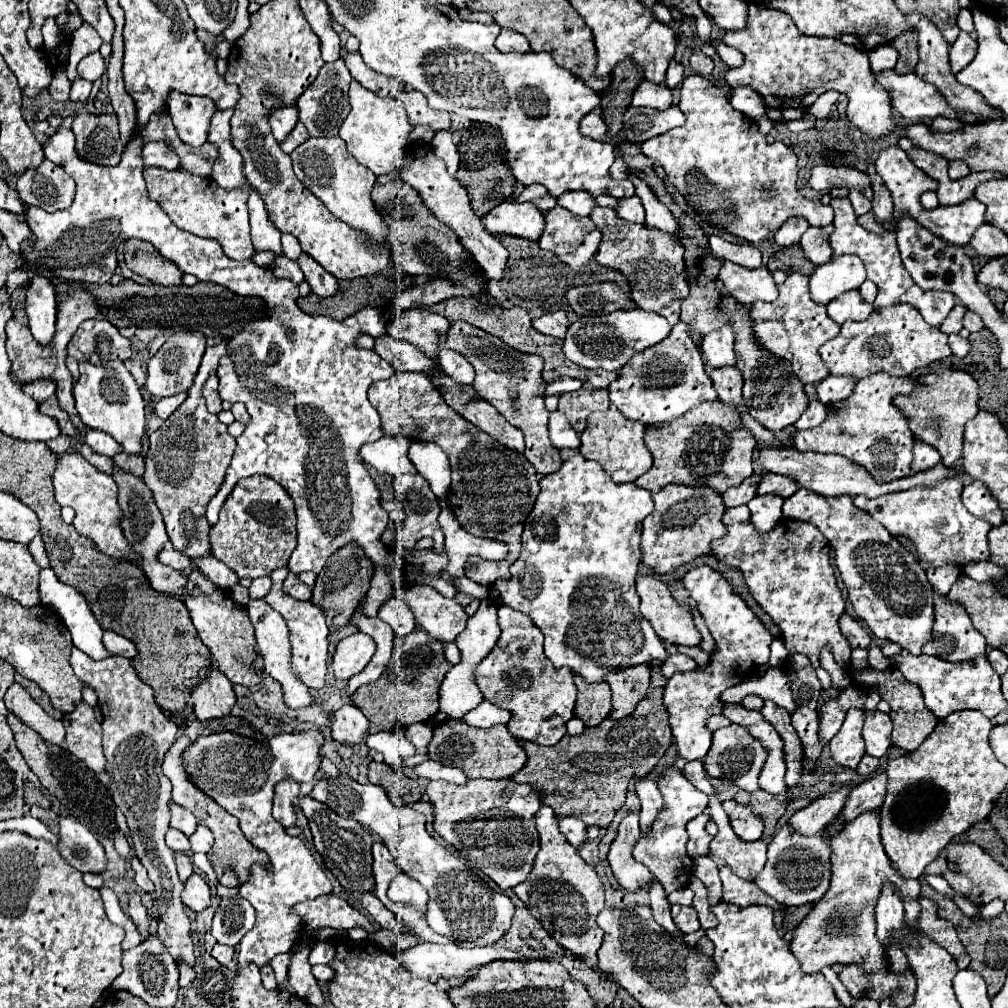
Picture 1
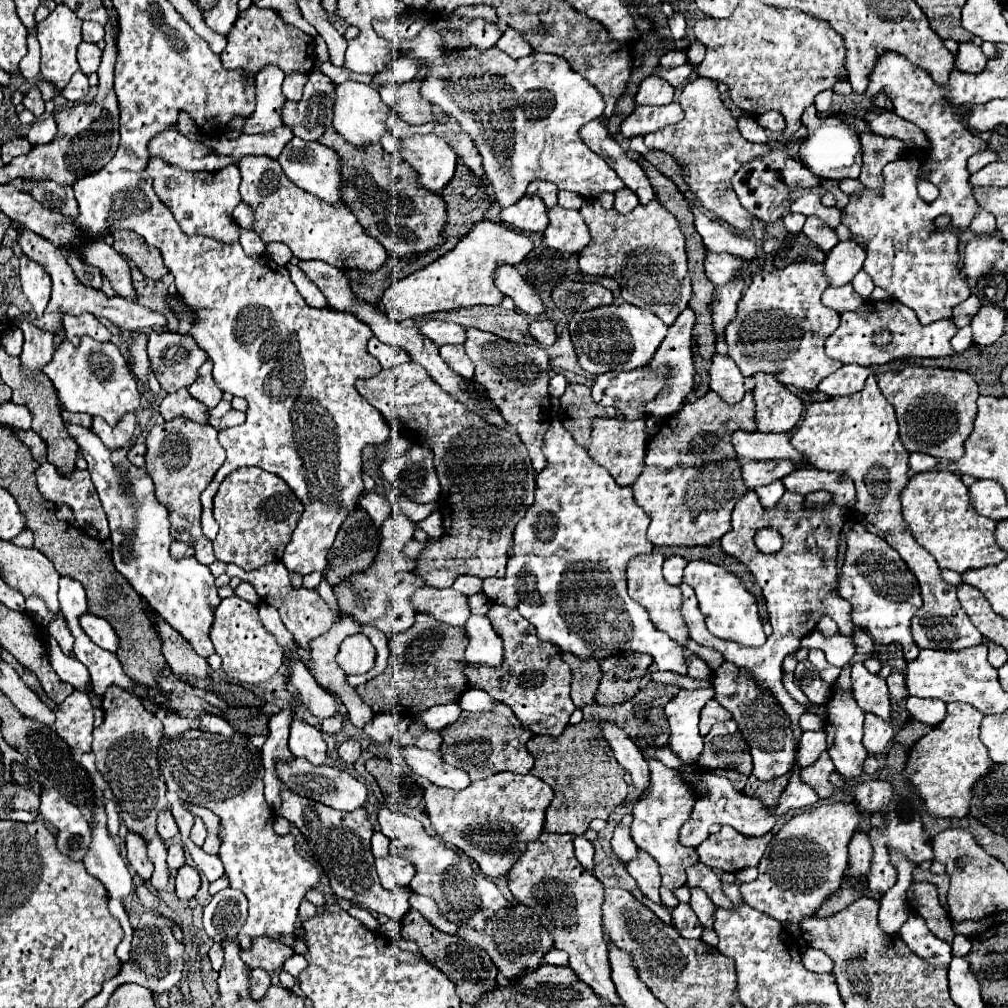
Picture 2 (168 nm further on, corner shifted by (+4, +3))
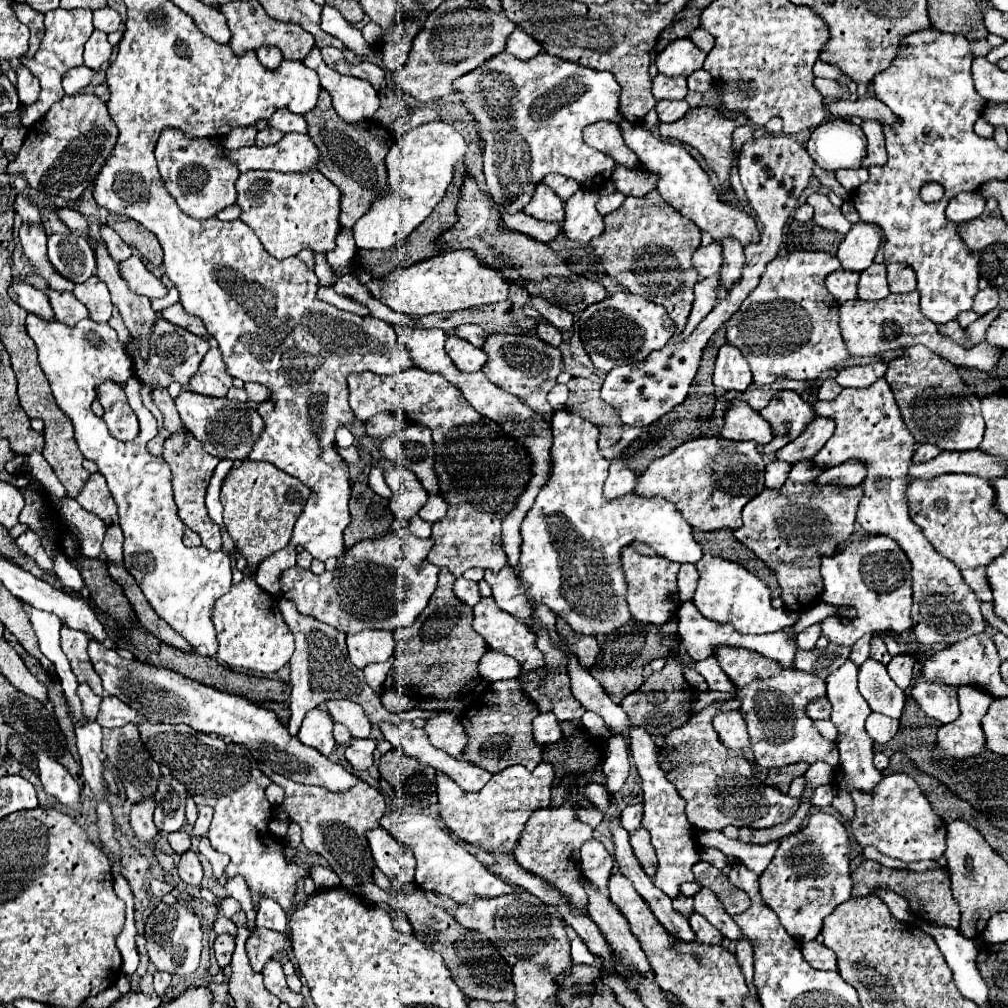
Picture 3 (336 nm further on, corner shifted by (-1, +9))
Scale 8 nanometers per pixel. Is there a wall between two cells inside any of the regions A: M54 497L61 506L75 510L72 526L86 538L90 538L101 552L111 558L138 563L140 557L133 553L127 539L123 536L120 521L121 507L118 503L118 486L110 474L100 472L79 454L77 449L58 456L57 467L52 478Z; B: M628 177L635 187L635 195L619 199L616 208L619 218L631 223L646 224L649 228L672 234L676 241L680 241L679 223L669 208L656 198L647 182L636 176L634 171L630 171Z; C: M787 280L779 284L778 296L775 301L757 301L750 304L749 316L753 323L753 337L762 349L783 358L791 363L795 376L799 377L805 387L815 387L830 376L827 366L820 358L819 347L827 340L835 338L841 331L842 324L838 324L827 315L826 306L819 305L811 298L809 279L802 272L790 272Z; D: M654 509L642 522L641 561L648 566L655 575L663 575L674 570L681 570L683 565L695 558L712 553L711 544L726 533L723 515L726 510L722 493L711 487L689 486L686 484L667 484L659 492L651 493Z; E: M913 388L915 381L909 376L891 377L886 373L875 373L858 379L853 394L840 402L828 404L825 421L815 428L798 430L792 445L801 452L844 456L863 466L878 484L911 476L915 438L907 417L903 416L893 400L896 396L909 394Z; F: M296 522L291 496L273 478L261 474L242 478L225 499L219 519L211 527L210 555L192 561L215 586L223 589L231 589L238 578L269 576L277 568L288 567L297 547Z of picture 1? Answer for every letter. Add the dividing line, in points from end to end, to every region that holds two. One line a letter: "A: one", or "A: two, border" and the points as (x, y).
A: one
B: two, border (636, 194), (644, 209), (645, 223)
C: one
D: one
E: one
F: two, border (210, 555), (212, 554), (222, 561), (238, 577)

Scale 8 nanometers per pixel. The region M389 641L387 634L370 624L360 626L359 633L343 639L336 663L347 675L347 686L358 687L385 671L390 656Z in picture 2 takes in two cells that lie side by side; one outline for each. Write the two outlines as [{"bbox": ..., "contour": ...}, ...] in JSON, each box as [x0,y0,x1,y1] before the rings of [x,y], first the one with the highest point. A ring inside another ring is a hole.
[{"bbox":[346,624,390,688],"contour":[[[364,624],[360,626],[360,632],[367,636],[372,645],[375,646],[376,659],[371,670],[359,675],[347,676],[346,684],[347,686],[351,686],[351,688],[358,687],[359,685],[367,683],[367,681],[380,676],[381,673],[385,671],[385,668],[387,668],[388,659],[390,656],[390,638],[387,637],[387,634],[381,631],[381,629],[378,629],[370,624]]]},{"bbox":[336,632,375,676],"contour":[[[359,632],[343,639],[336,656],[336,663],[347,676],[351,676],[371,670],[375,659],[375,646],[367,636]]]}]

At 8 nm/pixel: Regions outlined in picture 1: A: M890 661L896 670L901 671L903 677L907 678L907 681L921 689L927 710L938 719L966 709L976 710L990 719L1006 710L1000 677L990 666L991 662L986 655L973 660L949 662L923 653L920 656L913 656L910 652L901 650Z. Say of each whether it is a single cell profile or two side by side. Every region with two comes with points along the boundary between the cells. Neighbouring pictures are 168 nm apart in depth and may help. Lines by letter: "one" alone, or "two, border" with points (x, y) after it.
A: one

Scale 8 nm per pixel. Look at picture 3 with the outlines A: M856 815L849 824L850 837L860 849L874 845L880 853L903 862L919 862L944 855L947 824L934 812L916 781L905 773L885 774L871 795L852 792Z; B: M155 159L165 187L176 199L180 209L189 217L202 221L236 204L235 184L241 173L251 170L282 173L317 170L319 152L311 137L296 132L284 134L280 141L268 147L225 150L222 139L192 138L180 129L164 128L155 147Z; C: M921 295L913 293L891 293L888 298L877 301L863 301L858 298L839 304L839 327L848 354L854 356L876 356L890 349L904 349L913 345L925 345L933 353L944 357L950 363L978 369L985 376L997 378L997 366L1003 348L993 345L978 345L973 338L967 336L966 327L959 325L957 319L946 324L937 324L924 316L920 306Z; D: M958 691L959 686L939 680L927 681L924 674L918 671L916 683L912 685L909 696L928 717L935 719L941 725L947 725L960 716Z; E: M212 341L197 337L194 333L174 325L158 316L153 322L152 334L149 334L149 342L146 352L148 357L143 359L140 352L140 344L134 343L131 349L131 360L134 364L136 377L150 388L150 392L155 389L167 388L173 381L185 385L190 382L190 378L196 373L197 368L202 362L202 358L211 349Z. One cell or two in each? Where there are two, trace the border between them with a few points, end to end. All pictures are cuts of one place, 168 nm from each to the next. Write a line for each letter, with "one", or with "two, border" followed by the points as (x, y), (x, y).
A: one
B: two, border (225, 150), (224, 154), (235, 164), (240, 173)
C: two, border (937, 324), (938, 331), (955, 343), (968, 349), (977, 345)
D: one
E: one

